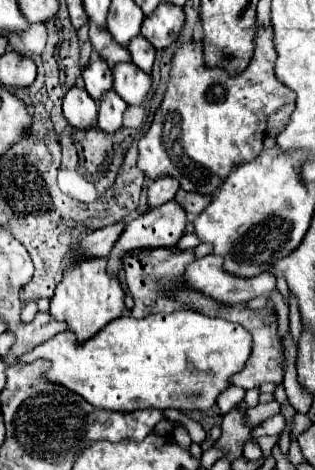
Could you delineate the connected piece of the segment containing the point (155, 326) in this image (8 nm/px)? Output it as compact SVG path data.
M180 309L144 319L122 315L82 345L74 343L70 331L58 333L20 357L20 363L40 357L52 361L44 377L82 395L96 409L176 409L188 413L212 409L218 395L230 387L230 377L246 365L250 351L252 335L242 325Z

